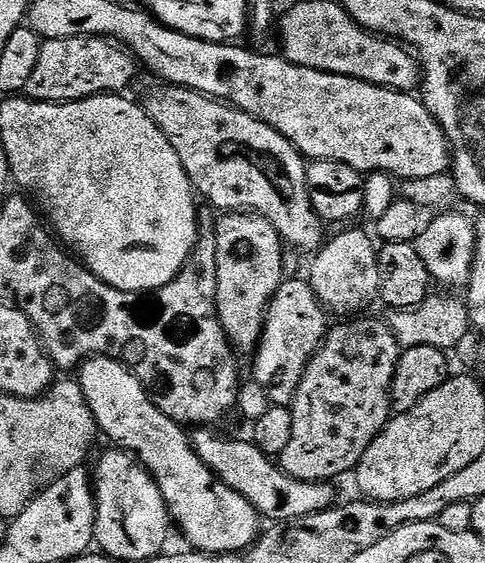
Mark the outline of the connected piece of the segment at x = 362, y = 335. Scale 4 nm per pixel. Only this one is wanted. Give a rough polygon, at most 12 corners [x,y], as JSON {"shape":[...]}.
{"shape":[[341,321],[308,361],[280,469],[332,482],[393,417],[402,347]]}

